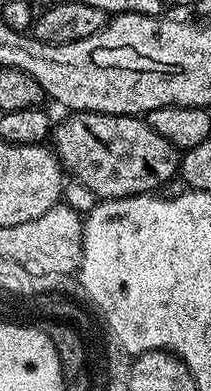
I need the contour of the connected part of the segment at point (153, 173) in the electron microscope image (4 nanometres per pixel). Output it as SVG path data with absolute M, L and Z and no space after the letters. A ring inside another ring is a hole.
M70 112L52 128L52 151L70 172L99 201L119 200L125 196L145 196L157 193L180 172L180 150L168 138L160 138L142 116L113 116L103 112Z

